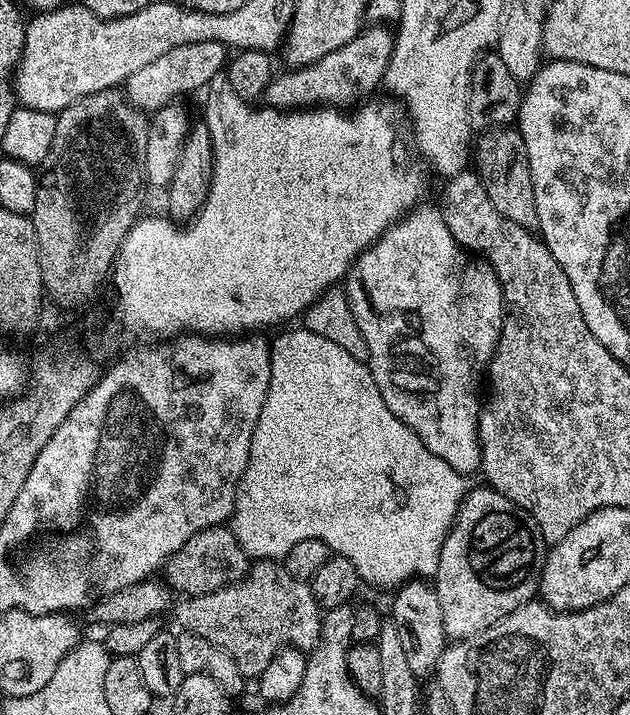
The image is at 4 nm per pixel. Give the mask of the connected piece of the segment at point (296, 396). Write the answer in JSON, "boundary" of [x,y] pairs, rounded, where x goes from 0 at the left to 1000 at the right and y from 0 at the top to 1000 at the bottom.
{"boundary":[[[481,456],[471,459],[459,457],[459,464],[446,463],[437,477],[430,477],[432,505],[429,506],[429,534],[425,536],[425,550],[422,562],[416,568],[416,579],[410,579],[410,590],[403,596],[403,607],[397,618],[397,641],[390,646],[387,666],[381,670],[381,680],[375,684],[375,710],[368,715],[365,737],[371,752],[390,769],[395,780],[406,783],[449,785],[467,764],[481,755],[510,755],[521,765],[522,773],[535,778],[556,780],[568,797],[573,813],[579,818],[592,817],[597,822],[617,822],[627,825],[638,817],[651,811],[667,808],[686,808],[692,804],[695,780],[702,775],[702,758],[711,751],[711,744],[717,738],[717,731],[724,727],[724,719],[730,713],[730,706],[737,702],[737,692],[746,685],[741,677],[738,662],[721,657],[695,635],[676,629],[676,624],[644,596],[630,585],[627,579],[611,565],[605,547],[600,545],[598,536],[594,534],[592,523],[586,519],[579,506],[570,505],[537,484],[532,478],[524,478],[510,469],[494,466]]]}

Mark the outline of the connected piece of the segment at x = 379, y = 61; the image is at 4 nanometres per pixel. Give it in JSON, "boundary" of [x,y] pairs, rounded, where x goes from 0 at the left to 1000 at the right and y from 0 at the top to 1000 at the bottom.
{"boundary":[[[616,36],[584,38],[546,64],[537,64],[537,70],[524,70],[524,76],[505,81],[505,87],[451,98],[457,101],[446,106],[444,102],[433,105],[429,120],[422,120],[419,127],[417,144],[452,145],[457,154],[475,154],[484,148],[559,148],[573,137],[589,136],[590,126],[597,122],[602,124],[610,110],[622,74],[625,45]]]}

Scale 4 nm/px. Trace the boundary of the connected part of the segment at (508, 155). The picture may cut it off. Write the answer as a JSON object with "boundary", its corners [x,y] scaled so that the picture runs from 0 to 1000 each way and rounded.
{"boundary":[[[824,178],[778,179],[760,186],[752,201],[752,239],[768,257],[771,271],[790,299],[810,310],[822,310],[822,316],[830,319],[844,322],[852,317],[854,294],[848,288],[841,227]]]}

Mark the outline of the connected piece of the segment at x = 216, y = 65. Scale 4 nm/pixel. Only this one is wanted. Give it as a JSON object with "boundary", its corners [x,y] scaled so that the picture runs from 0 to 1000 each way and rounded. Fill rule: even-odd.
{"boundary":[[[314,59],[302,64],[276,64],[276,70],[263,70],[254,81],[232,87],[232,92],[213,98],[200,113],[203,144],[240,159],[249,151],[262,151],[275,144],[289,129],[305,129],[310,123],[322,124],[359,95],[357,63],[346,59]]]}

